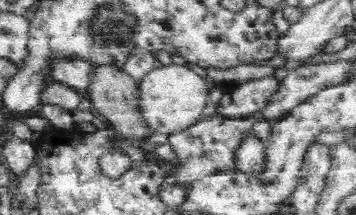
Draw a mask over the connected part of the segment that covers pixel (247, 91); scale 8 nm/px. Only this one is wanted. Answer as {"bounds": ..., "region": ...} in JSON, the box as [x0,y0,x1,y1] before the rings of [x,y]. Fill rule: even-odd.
{"bounds":[216,77,282,119],"region":[[[263,77],[239,84],[229,93],[223,94],[216,114],[231,119],[249,119],[255,113],[269,107],[271,97],[279,93],[282,81],[277,77]]]}

